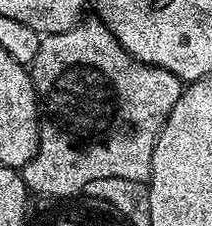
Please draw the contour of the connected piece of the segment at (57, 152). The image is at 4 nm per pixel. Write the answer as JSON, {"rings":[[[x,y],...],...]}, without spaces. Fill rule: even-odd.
{"rings":[[[86,17],[76,26],[67,28],[67,32],[44,35],[33,61],[31,73],[37,93],[41,135],[37,154],[19,170],[30,195],[69,198],[72,194],[84,192],[91,180],[104,180],[106,176],[123,176],[123,180],[148,183],[153,174],[157,137],[181,95],[181,79],[163,68],[148,66],[132,58],[123,44],[115,40],[107,24],[100,17],[92,17]]]}

